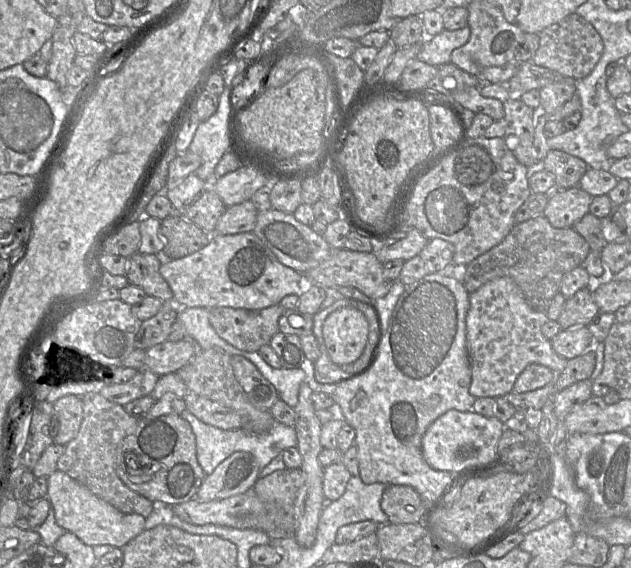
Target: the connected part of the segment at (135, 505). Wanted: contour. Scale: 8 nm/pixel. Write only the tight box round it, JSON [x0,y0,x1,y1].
[57,393,153,518]

